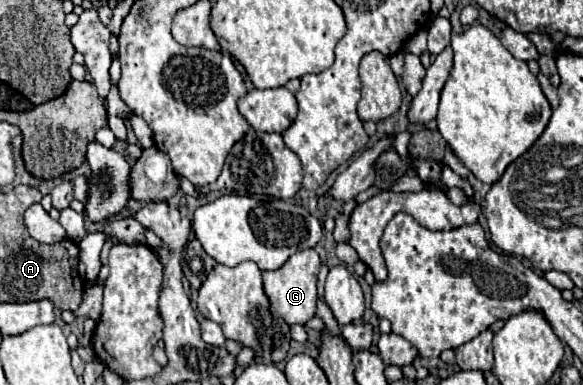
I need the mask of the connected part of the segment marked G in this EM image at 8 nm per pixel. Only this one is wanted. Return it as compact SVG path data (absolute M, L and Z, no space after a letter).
M308 248L308 250L300 250L294 256L288 258L288 262L274 270L262 272L263 287L272 308L278 312L280 318L284 318L290 326L292 324L306 324L306 320L310 320L316 314L316 282L318 282L318 270L320 270L320 258L318 254Z

